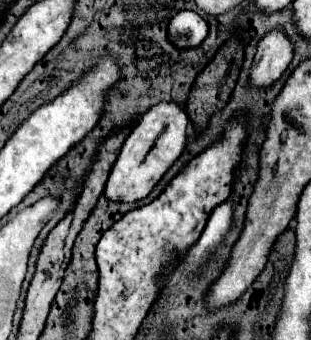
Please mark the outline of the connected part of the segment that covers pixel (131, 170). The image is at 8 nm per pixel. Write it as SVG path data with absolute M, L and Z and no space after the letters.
M159 103L151 107L125 139L117 163L113 165L109 181L105 185L105 197L109 201L123 203L135 203L139 199L145 199L167 173L167 169L183 153L187 143L187 123L189 117L177 103Z

